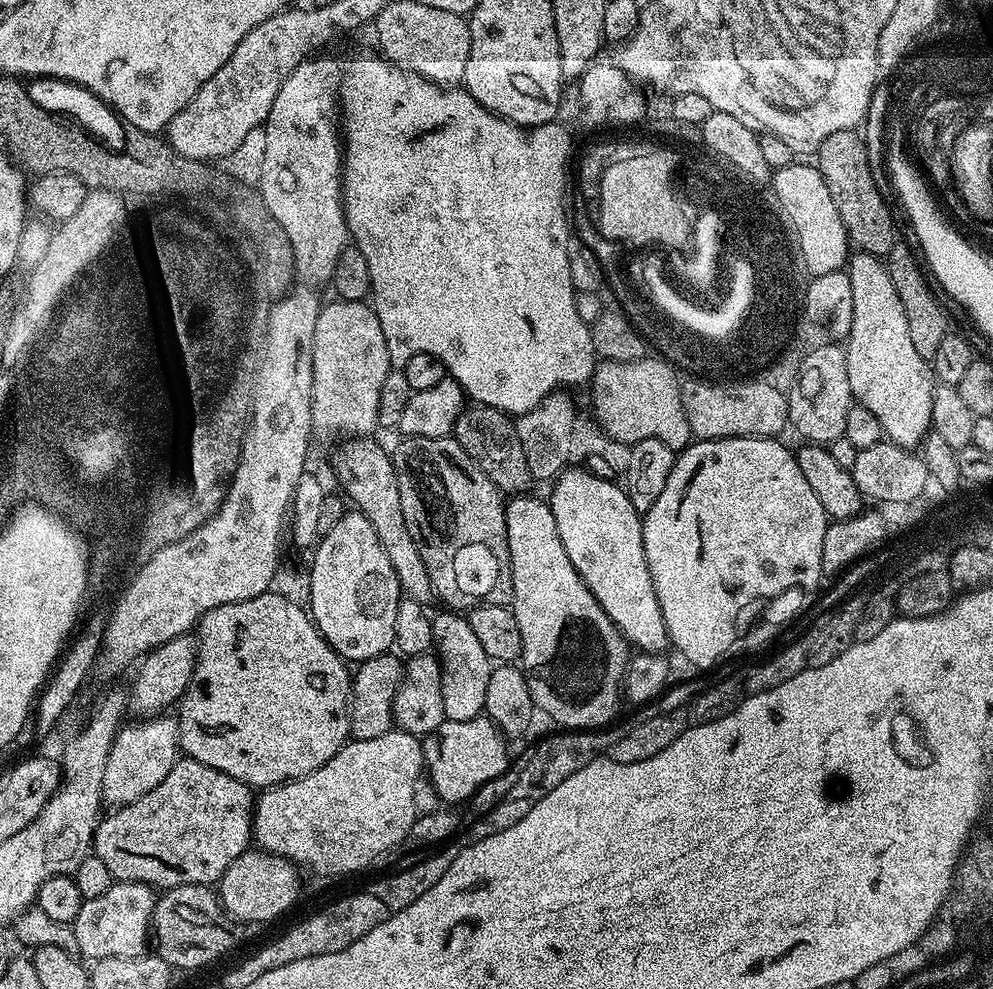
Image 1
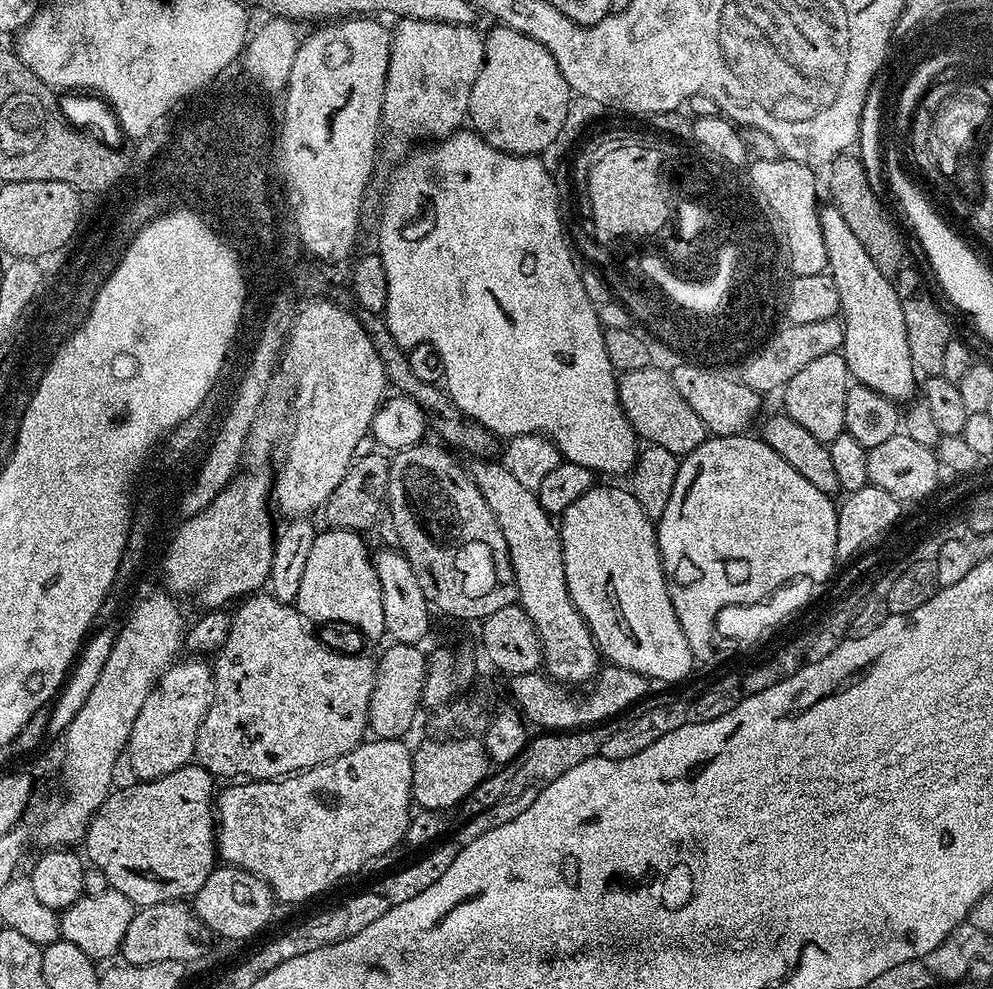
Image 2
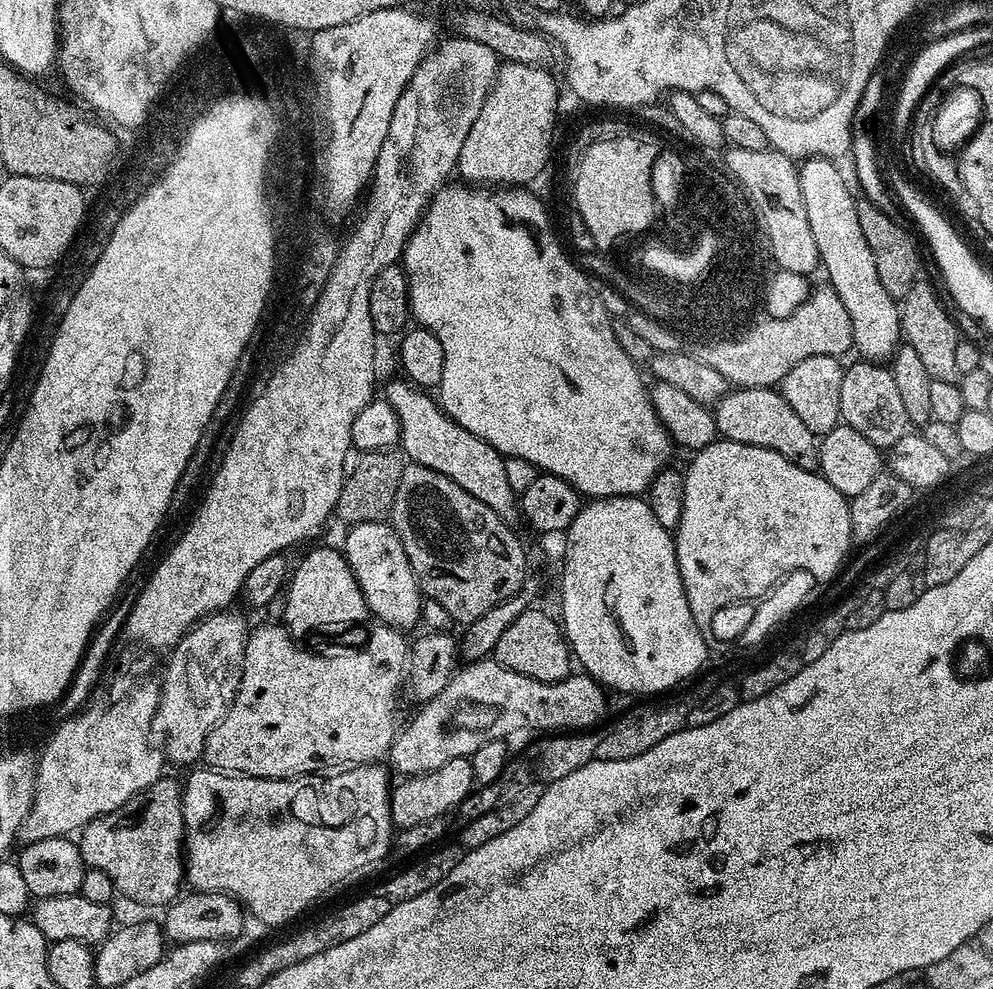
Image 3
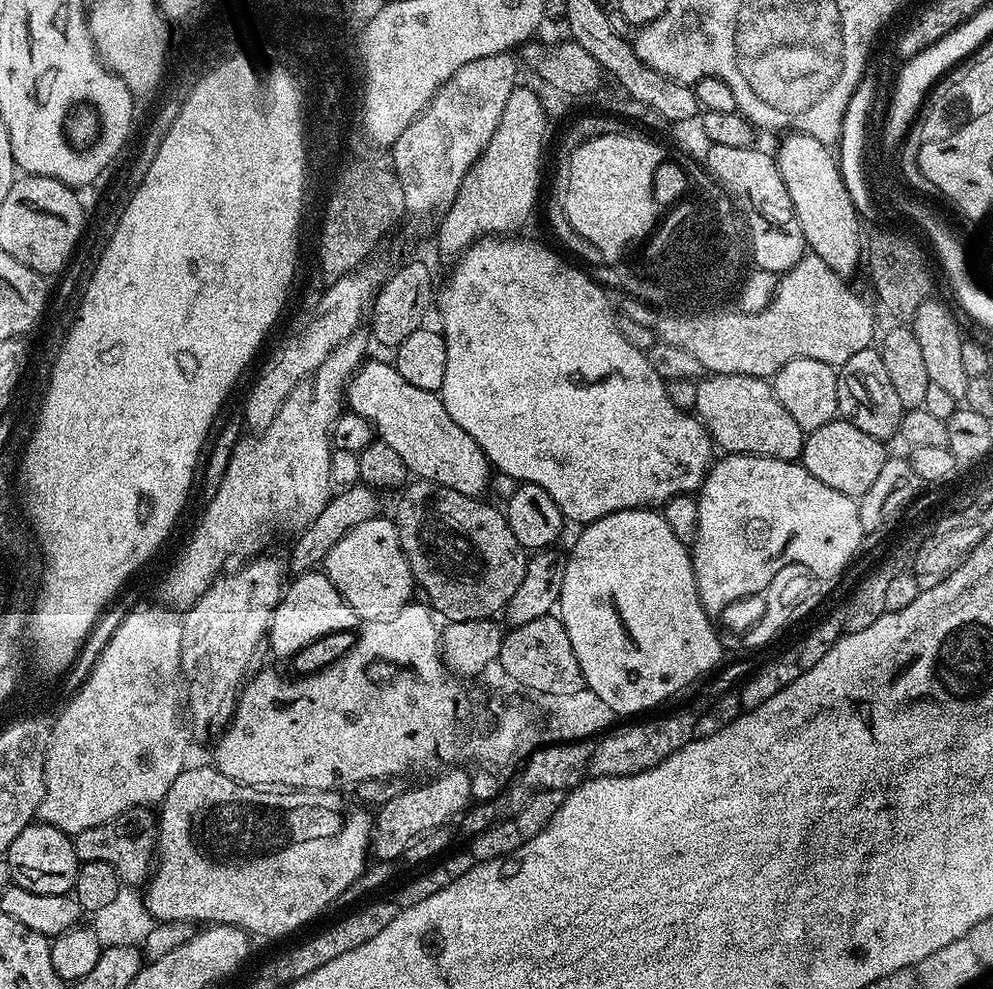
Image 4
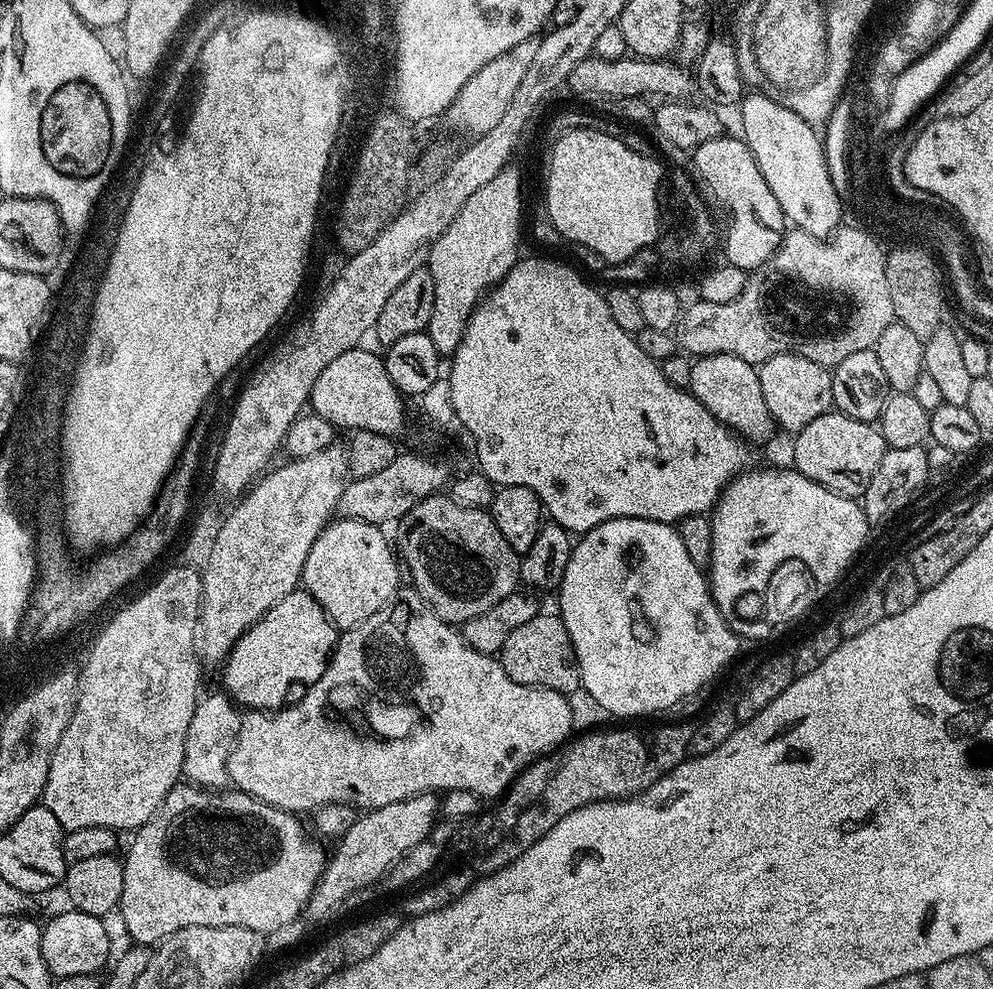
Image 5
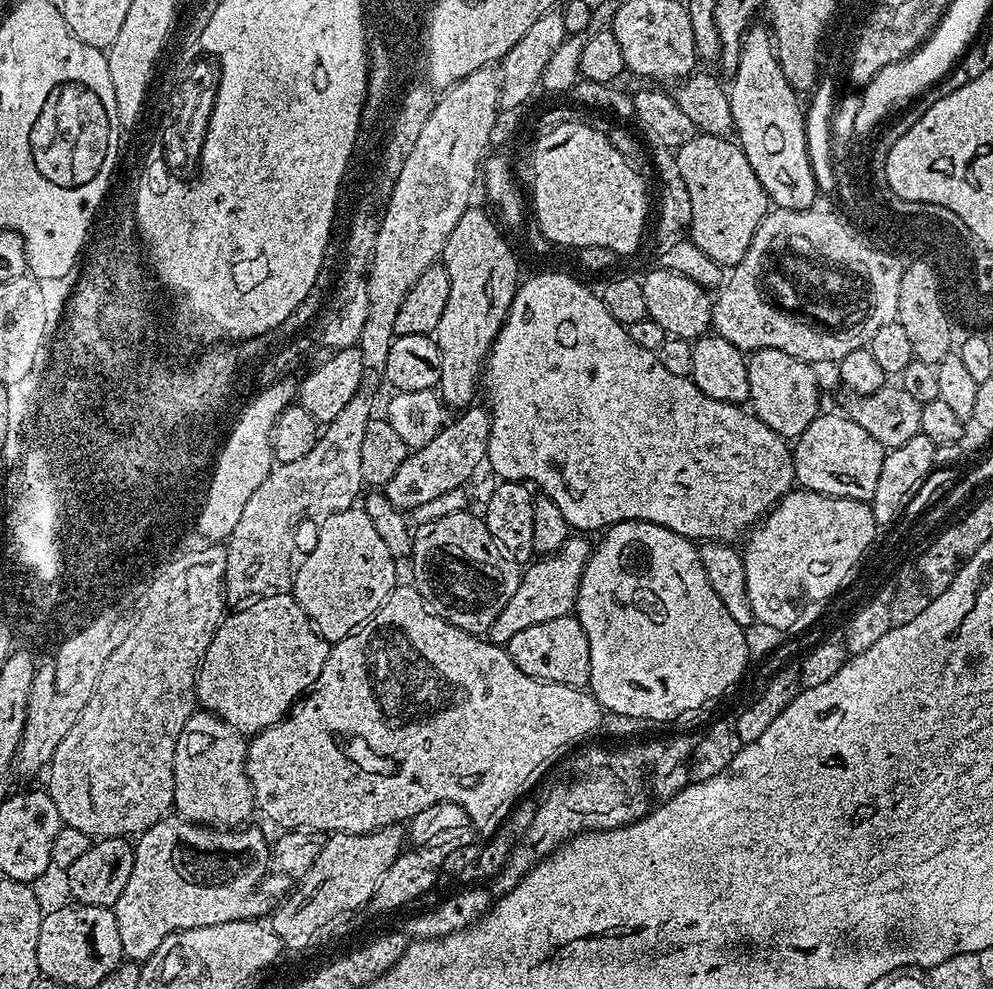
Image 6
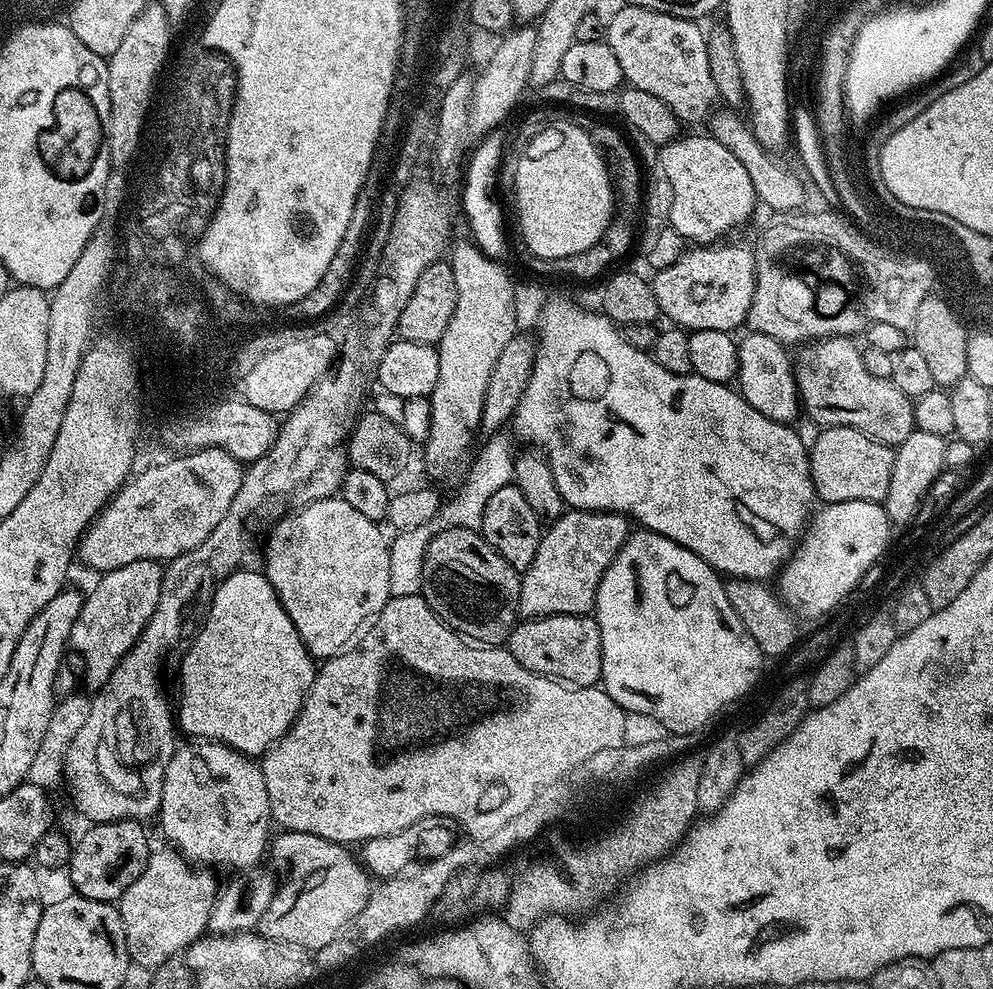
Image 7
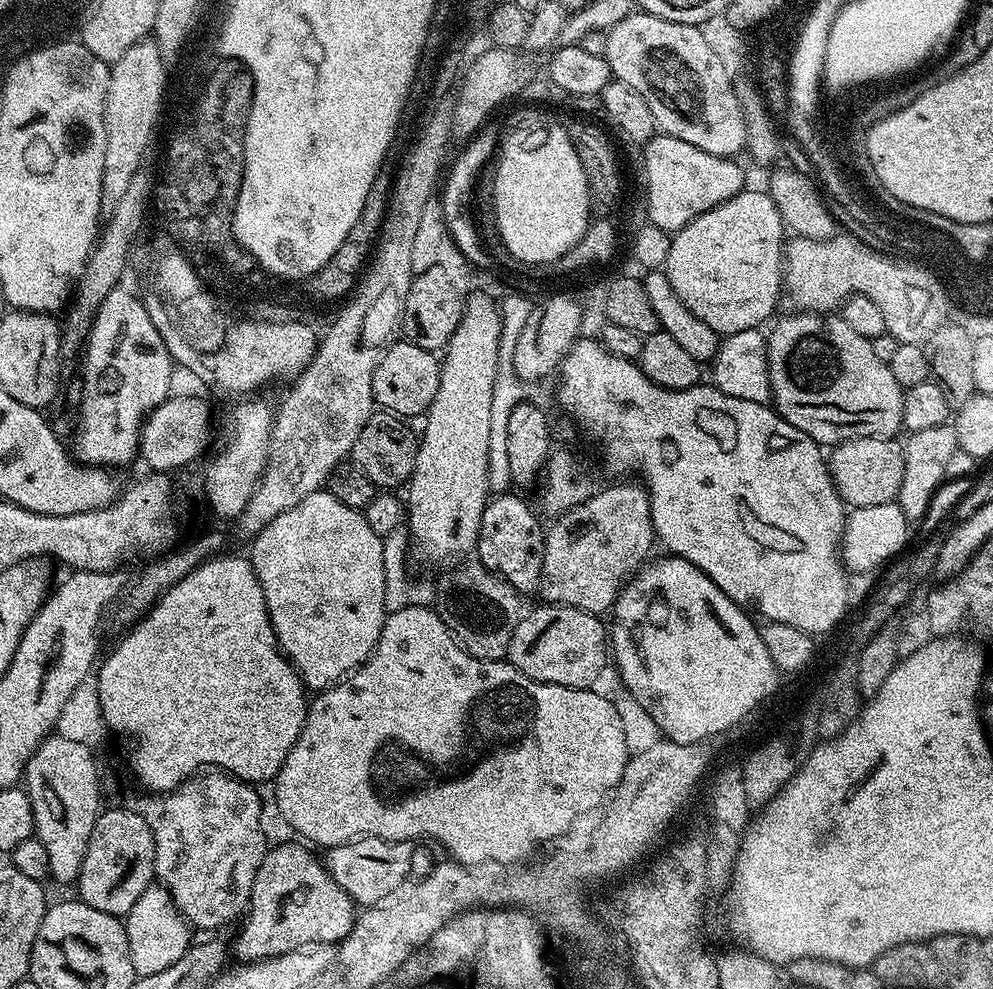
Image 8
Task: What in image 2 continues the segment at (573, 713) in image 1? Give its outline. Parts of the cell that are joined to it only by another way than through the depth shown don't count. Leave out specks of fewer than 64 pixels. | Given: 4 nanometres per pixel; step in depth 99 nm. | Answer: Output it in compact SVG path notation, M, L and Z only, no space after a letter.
M476 458L471 463L470 471L474 482L478 486L478 490L482 490L482 498L486 498L486 506L490 506L491 512L494 513L494 522L498 522L498 526L502 530L502 538L506 538L508 557L516 579L518 603L526 610L530 622L534 622L534 626L538 630L538 638L544 651L543 671L560 686L568 686L564 684L591 685L602 667L602 657L596 646L596 639L592 637L592 631L588 628L588 623L574 606L574 602L570 598L570 590L566 586L564 555L557 521L552 521L555 519L542 507L535 491L522 486L514 475L510 474L510 470L503 462L497 462L492 458Z

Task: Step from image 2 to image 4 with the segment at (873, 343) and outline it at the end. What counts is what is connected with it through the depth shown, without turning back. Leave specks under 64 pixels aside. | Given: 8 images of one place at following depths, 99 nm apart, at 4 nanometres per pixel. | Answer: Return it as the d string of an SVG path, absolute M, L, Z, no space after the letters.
M801 132L785 135L781 140L784 141L780 149L774 152L776 165L782 174L782 182L786 182L786 190L790 190L790 202L794 202L805 245L811 255L822 258L822 262L840 276L851 277L851 272L862 264L862 217L843 184L833 149L818 142L818 138L810 138Z

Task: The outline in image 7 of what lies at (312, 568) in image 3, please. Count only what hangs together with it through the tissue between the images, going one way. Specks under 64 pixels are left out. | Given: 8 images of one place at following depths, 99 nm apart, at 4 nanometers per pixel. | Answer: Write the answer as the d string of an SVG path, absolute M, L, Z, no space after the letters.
M260 570L244 571L231 572L211 593L208 621L197 634L192 649L180 660L180 701L175 701L174 716L179 731L188 735L185 737L216 740L244 756L260 758L292 729L293 722L300 717L318 664L306 650L268 577Z

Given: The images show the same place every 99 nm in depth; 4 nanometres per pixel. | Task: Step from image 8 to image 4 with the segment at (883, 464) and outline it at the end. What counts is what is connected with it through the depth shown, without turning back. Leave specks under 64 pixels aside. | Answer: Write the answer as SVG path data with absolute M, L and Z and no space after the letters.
M837 418L805 435L799 463L803 464L807 472L814 474L818 482L826 482L830 490L838 490L838 494L858 498L866 494L866 490L870 490L870 485L882 470L882 462L888 460L890 452L884 448L887 448L885 441L865 434L848 420Z

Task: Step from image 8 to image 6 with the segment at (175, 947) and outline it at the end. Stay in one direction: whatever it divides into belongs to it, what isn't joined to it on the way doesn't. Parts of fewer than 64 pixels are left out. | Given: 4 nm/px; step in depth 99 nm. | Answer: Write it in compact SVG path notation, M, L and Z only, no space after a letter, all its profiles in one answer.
M176 814L165 815L157 824L151 824L147 830L139 833L135 841L133 869L130 870L130 882L126 882L126 890L118 898L114 906L116 921L118 922L118 938L122 938L122 950L125 957L132 962L147 960L158 946L162 946L165 936L171 932L190 930L191 926L184 924L184 892L198 894L200 896L200 882L206 882L204 878L218 874L224 878L226 868L224 862L248 862L248 858L254 858L252 862L258 862L257 857L265 851L264 836L253 826L244 826L239 830L217 830L211 826L201 826L185 820Z

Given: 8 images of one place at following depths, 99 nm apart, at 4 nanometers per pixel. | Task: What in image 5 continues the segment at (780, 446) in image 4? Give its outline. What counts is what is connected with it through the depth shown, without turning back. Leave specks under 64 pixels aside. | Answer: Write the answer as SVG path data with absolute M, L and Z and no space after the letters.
M734 354L702 356L692 365L688 388L698 398L698 402L710 410L712 417L737 437L745 436L748 440L771 438L774 421L766 406L766 398L762 398L762 382L757 365L742 358L734 358Z

